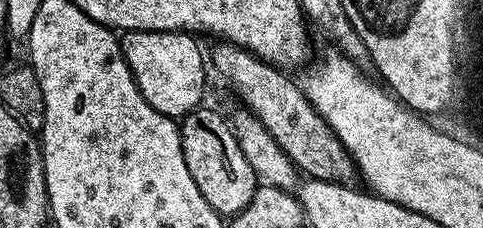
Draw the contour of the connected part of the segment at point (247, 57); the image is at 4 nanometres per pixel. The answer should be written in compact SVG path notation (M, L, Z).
M220 41L216 45L212 55L210 51L211 70L213 67L236 90L237 95L248 105L247 110L256 116L256 120L286 152L297 172L314 179L327 179L329 183L345 185L351 184L352 178L357 178L356 162L352 154L314 109L312 102L304 96L299 82L288 76L291 74L236 44Z

